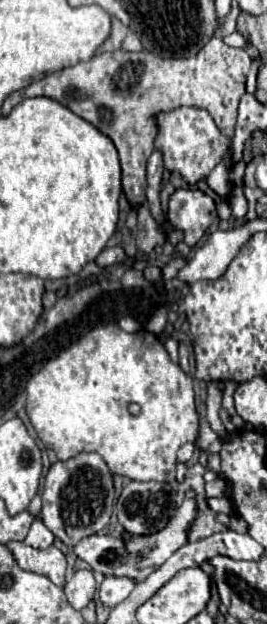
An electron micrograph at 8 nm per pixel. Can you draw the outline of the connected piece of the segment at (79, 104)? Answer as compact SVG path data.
M217 35L191 59L163 59L157 57L149 51L141 51L141 53L129 53L129 51L113 51L113 53L103 53L103 55L95 55L91 61L85 63L77 63L73 67L65 67L59 69L55 73L45 75L43 79L29 85L23 93L25 97L51 97L59 103L63 103L65 107L69 107L73 113L77 113L79 117L83 117L85 121L89 121L91 125L95 125L101 133L105 133L107 137L111 137L111 141L115 143L117 151L119 151L119 159L121 159L121 169L123 169L123 191L129 199L131 205L139 205L145 201L145 163L149 159L149 155L153 153L153 139L157 135L157 127L155 127L155 113L159 111L169 111L181 105L193 105L193 107L201 107L207 109L211 113L211 117L215 119L217 127L221 129L223 135L233 137L235 133L235 123L237 123L237 107L239 107L239 99L245 90L245 77L249 65L251 65L251 57L247 55L247 51L243 49L233 49L229 45L225 45Z

